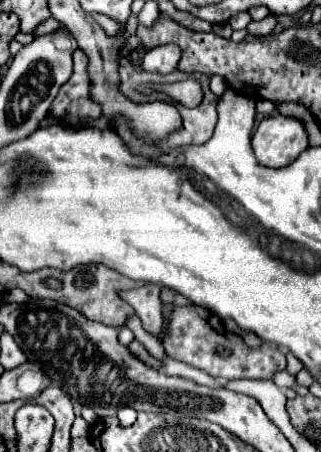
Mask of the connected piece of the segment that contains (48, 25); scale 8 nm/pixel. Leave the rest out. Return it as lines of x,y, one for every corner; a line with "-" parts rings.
53,17
40,24
35,30
34,34
36,37
55,32
59,29
64,29
65,26
55,20

